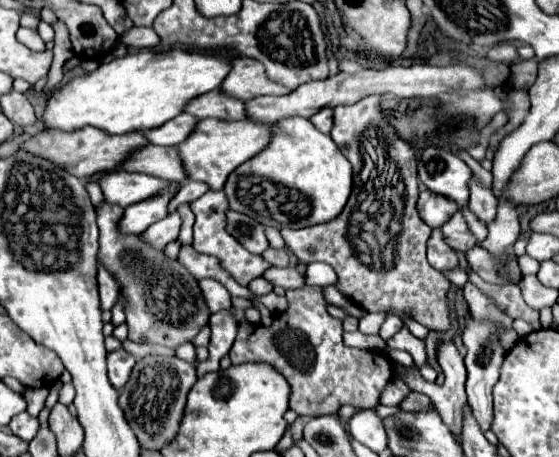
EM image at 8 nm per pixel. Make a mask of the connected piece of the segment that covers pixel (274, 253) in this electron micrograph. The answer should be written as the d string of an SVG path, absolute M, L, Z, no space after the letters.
M267 248L265 252L263 252L263 258L271 264L271 266L287 266L289 264L289 254L287 254L287 250L283 248L283 250L275 250L275 248Z

